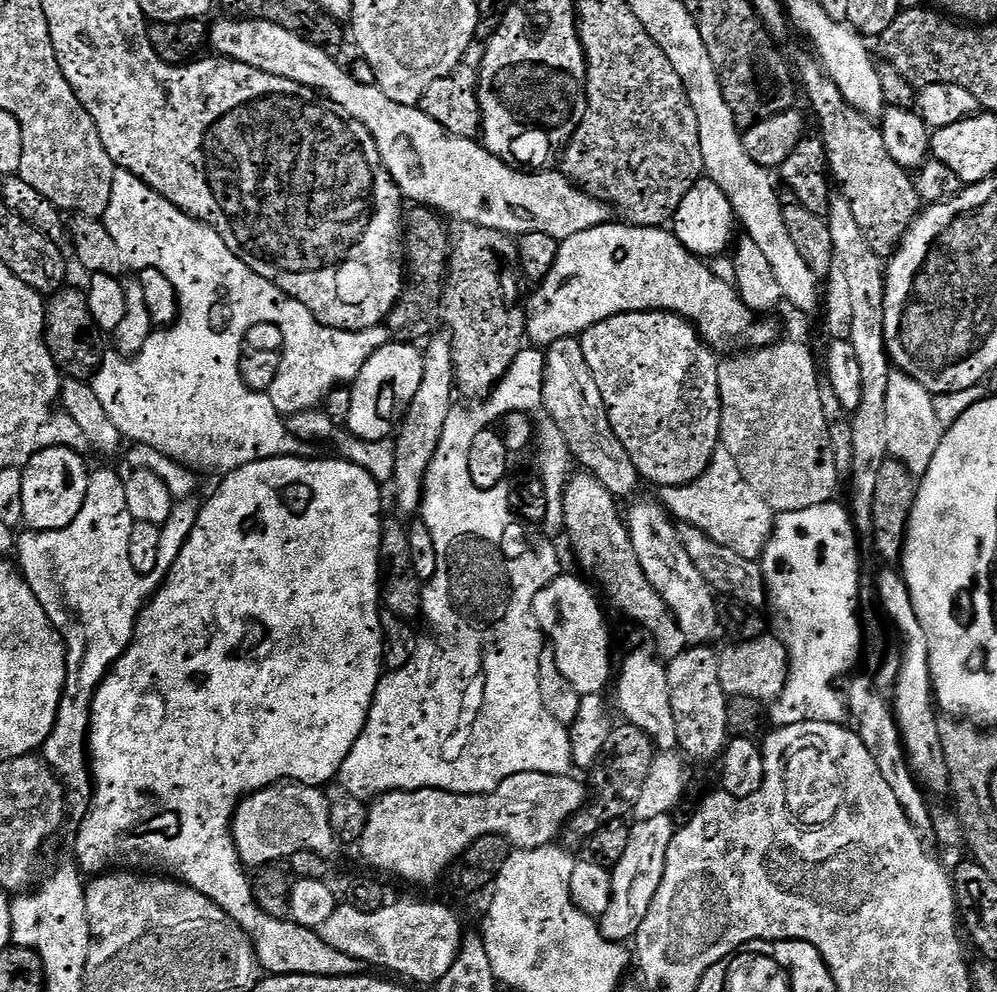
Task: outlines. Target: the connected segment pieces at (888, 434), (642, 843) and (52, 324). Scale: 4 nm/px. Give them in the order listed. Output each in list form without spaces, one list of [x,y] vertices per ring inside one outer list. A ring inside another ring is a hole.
[[[888,372],[885,386],[884,442],[887,455],[899,460],[913,477],[923,476],[938,443],[938,421],[933,397],[911,375],[904,372]]]
[[[663,814],[654,817],[652,820],[644,820],[644,828],[636,832],[636,840],[632,840],[632,848],[628,848],[628,856],[620,856],[624,864],[619,864],[620,872],[612,873],[612,901],[609,906],[612,912],[608,913],[608,924],[598,924],[599,928],[612,928],[606,939],[611,940],[616,932],[624,932],[624,942],[631,941],[636,935],[638,926],[642,926],[642,918],[646,914],[649,903],[656,893],[657,886],[661,882],[661,875],[664,872],[665,850],[672,840],[674,831],[673,817]],[[620,888],[632,888],[630,892],[624,892],[624,900],[628,900],[628,908],[616,908],[613,900],[620,900]]]
[[[64,286],[47,297],[44,306],[44,345],[57,369],[69,380],[91,381],[100,365],[102,352],[96,349],[96,336],[92,330],[93,318],[83,291],[75,292]]]

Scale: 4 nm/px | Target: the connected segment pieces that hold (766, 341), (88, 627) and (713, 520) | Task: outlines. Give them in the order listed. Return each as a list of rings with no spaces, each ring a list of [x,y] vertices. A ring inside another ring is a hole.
[[[612,223],[599,224],[559,241],[557,248],[560,249],[552,260],[552,269],[528,300],[526,336],[533,340],[533,345],[547,346],[558,339],[579,337],[590,326],[623,312],[673,312],[695,327],[700,339],[713,353],[760,349],[777,342],[775,326],[764,320],[768,318],[754,318],[740,301],[735,287],[729,281],[727,284],[719,280],[704,265],[707,263],[688,252],[671,231],[663,227],[639,228],[636,224]]]
[[[93,471],[82,506],[70,526],[56,532],[28,530],[21,540],[19,537],[15,541],[18,571],[44,607],[53,629],[62,637],[69,673],[76,671],[88,650],[102,641],[110,643],[114,654],[123,651],[135,635],[135,622],[149,597],[146,584],[158,586],[166,578],[165,569],[170,562],[164,556],[147,581],[134,570],[128,560],[130,528],[121,477]]]
[[[725,454],[714,456],[707,461],[704,471],[695,480],[673,488],[660,488],[658,500],[667,515],[677,521],[680,519],[681,525],[704,532],[715,543],[736,546],[739,540],[747,538],[752,523],[765,514],[766,508],[759,497],[747,488],[731,457]]]

